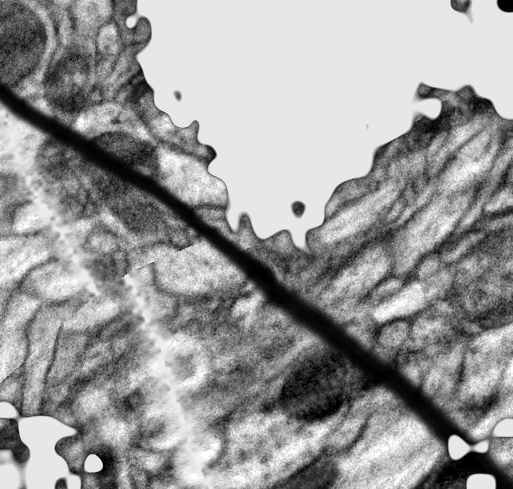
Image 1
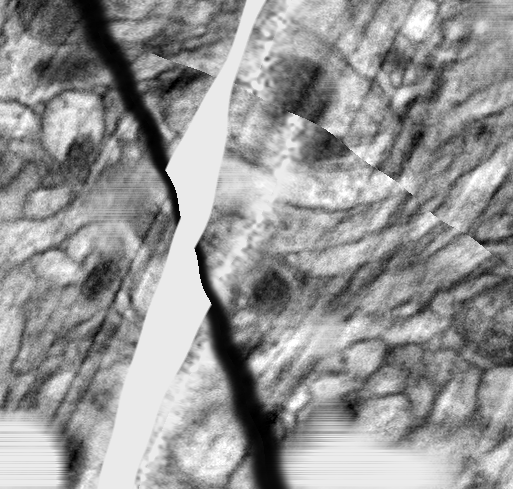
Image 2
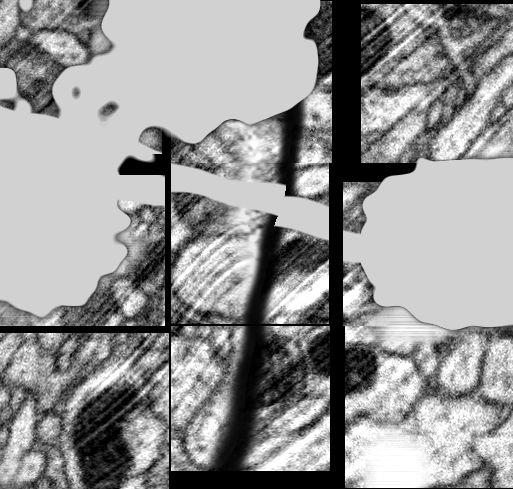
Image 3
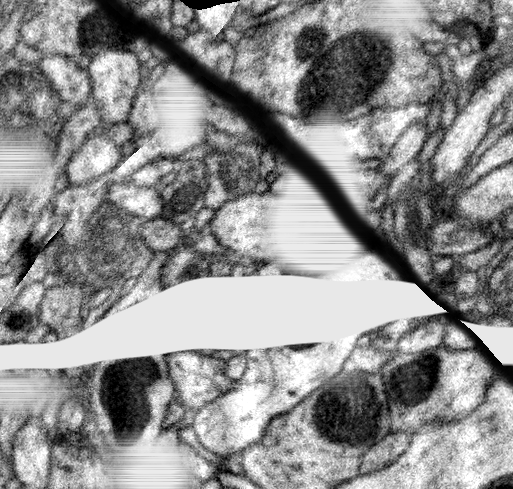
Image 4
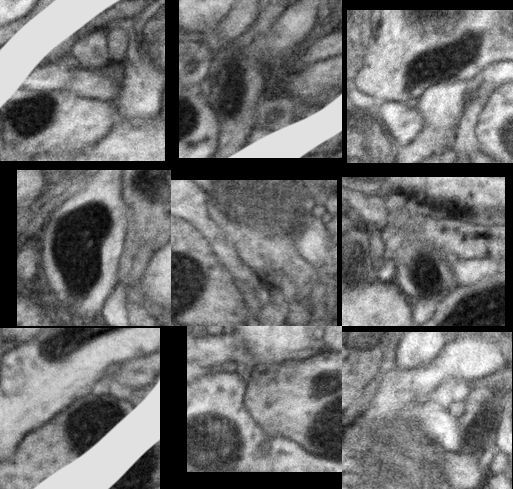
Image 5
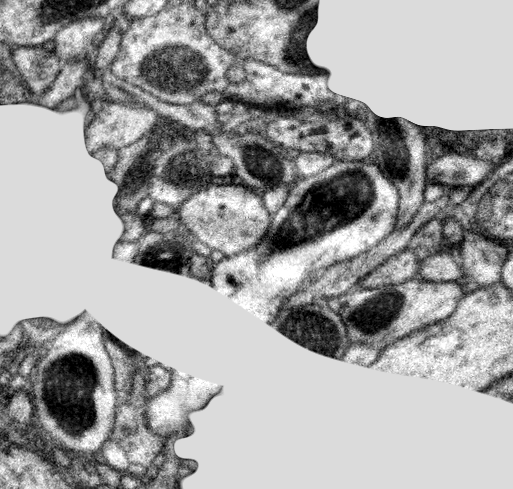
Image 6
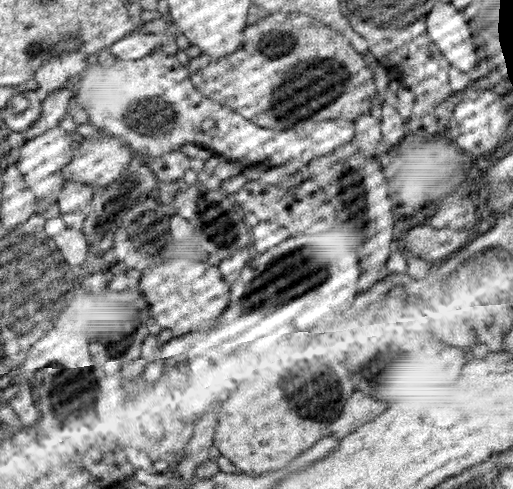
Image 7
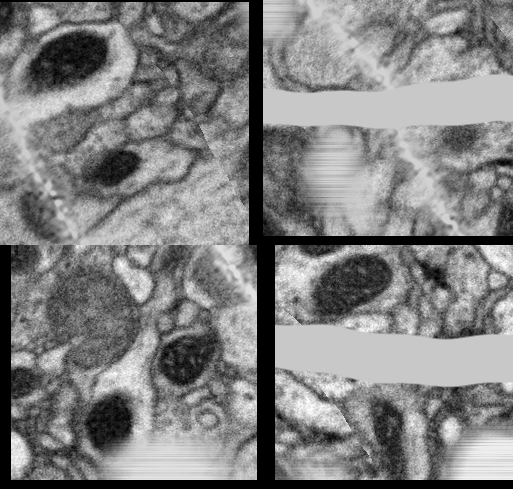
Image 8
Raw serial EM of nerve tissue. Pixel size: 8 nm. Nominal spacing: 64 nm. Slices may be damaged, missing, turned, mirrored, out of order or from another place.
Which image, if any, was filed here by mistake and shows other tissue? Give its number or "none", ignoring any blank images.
none

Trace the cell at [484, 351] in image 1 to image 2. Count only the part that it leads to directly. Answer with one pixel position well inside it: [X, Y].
[499, 391]

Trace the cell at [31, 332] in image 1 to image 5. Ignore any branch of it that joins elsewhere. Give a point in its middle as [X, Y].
[465, 473]

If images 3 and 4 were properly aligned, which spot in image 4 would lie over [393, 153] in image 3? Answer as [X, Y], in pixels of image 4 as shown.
[389, 179]

